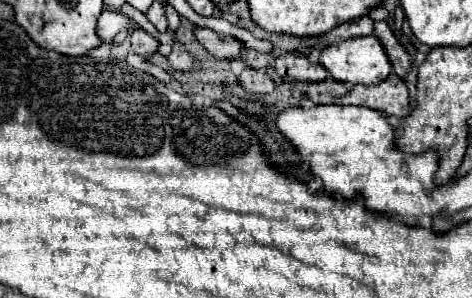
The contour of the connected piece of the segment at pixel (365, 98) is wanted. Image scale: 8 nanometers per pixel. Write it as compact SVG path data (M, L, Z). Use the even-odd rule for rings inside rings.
M391 73L385 81L375 87L355 85L346 95L341 97L339 105L367 106L369 109L387 113L389 117L407 117L411 113L409 91L395 73Z

